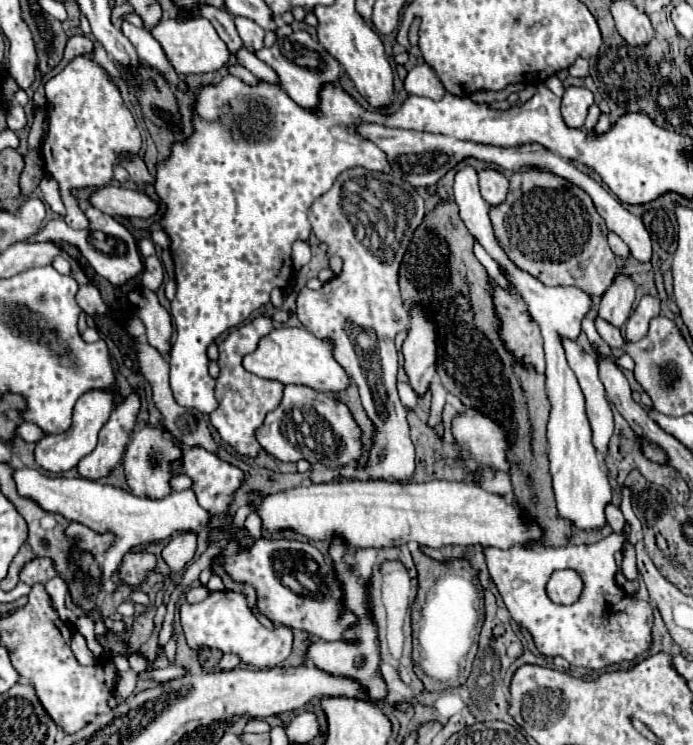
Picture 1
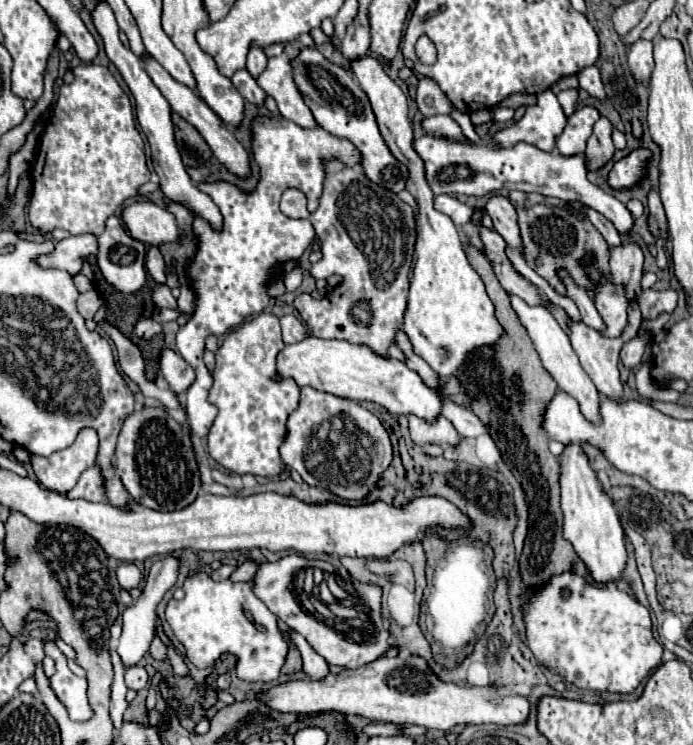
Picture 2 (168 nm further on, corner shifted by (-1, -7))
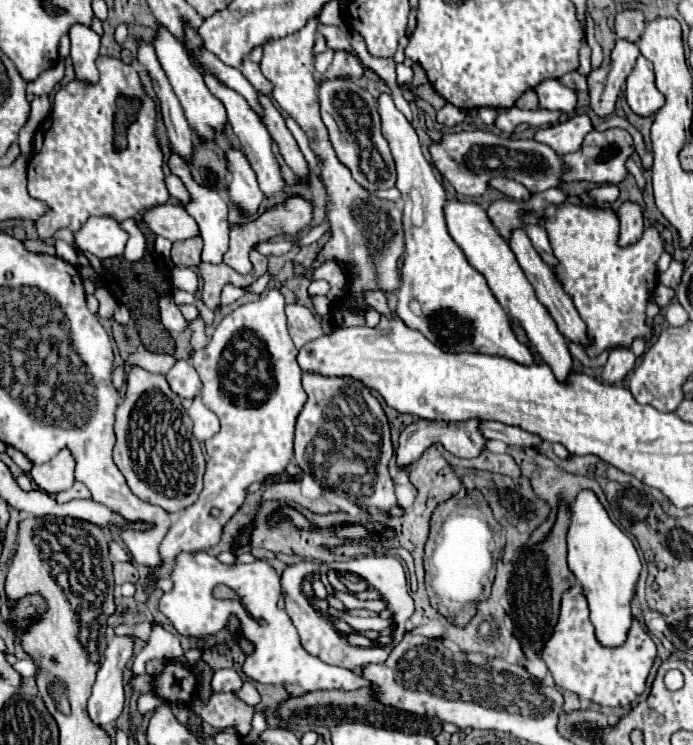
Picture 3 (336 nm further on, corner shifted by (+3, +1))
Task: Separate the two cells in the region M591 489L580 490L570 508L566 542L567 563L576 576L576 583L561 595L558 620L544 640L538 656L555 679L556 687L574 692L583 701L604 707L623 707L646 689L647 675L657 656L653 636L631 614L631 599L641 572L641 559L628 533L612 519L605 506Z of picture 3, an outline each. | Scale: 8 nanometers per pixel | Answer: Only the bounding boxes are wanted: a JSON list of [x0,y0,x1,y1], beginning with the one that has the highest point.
[[566,489,641,647],[538,582,657,707]]

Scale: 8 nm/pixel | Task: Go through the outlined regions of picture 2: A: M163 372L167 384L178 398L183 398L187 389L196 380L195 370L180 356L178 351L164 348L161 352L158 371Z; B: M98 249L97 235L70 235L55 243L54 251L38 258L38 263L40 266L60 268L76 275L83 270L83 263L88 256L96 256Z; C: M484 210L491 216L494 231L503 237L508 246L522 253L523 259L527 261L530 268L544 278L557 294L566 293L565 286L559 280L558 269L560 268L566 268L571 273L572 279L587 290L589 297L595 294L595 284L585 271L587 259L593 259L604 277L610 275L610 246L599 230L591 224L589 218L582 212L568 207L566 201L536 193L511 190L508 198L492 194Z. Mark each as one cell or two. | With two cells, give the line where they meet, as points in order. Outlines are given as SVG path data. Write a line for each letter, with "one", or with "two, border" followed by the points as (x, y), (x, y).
A: one
B: one
C: two, border (508, 198), (517, 214), (522, 252)

